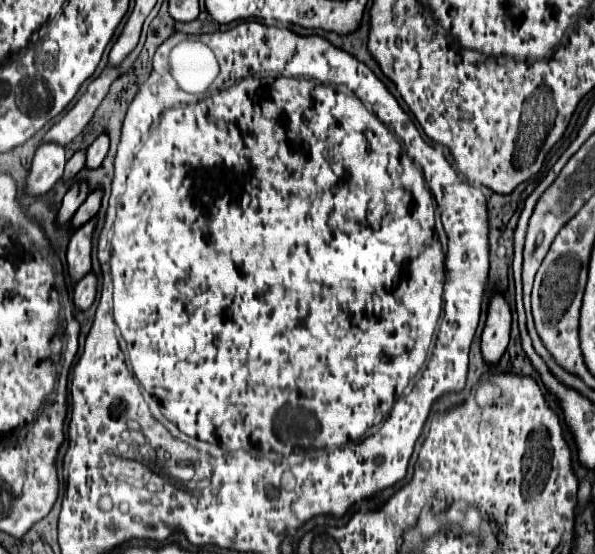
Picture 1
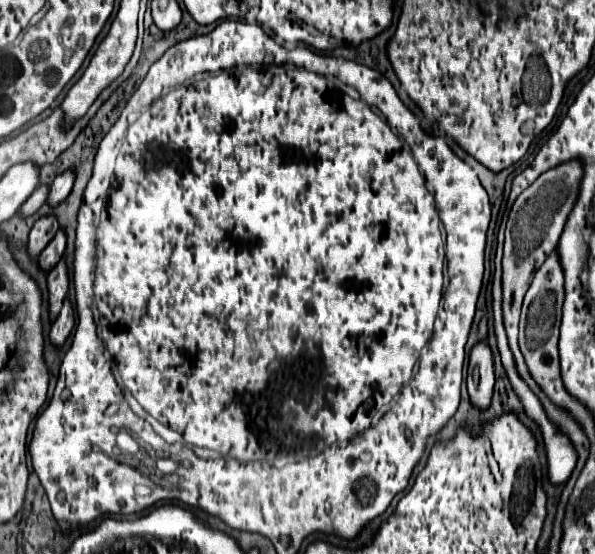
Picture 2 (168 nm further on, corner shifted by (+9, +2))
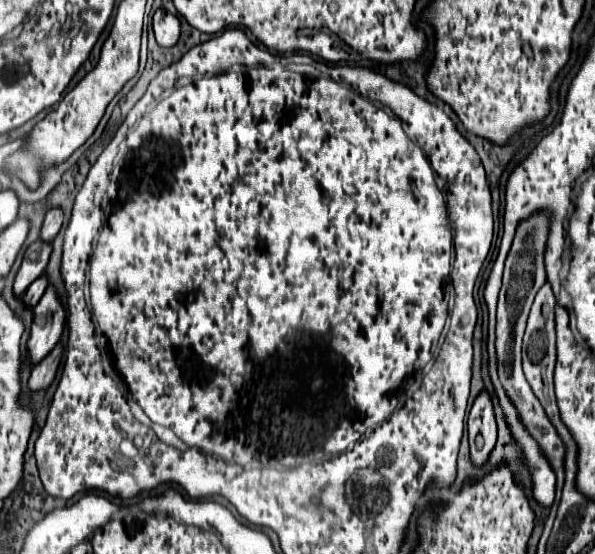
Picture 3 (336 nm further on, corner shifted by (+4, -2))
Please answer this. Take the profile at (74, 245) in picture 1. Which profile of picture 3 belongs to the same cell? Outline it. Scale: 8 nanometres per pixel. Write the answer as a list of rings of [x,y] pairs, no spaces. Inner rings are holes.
[[[47,286],[43,298],[33,308],[31,336],[27,340],[27,354],[33,366],[53,350],[53,346],[59,342],[63,326],[65,310],[55,294],[55,288]]]

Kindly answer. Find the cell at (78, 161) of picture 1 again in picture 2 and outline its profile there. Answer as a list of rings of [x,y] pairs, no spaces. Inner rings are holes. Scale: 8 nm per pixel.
[[[38,186],[38,190],[22,204],[22,216],[30,216],[34,214],[48,198],[48,192],[50,192],[50,186]]]

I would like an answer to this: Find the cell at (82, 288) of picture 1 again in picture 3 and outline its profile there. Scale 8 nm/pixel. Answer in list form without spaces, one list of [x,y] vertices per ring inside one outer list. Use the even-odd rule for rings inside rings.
[[[57,344],[57,346],[53,348],[53,352],[49,354],[49,358],[45,358],[43,362],[39,362],[39,364],[33,368],[31,378],[29,378],[29,382],[27,382],[27,388],[29,388],[31,394],[35,394],[35,392],[39,392],[39,390],[45,390],[45,388],[53,382],[55,372],[57,372],[57,368],[59,368],[61,352],[63,352],[63,346]]]

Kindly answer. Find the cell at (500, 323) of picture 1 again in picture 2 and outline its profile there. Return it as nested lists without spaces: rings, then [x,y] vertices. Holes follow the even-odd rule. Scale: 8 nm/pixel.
[[[486,340],[476,342],[470,350],[466,384],[472,404],[478,408],[488,408],[494,388],[494,356]]]

